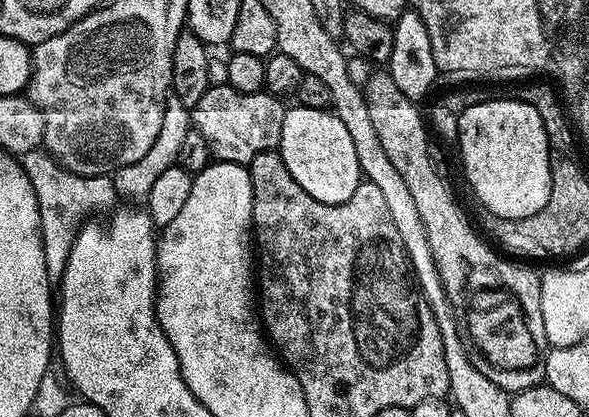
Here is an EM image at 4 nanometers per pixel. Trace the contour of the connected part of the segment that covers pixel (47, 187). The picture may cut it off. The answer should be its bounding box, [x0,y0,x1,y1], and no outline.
[20,149,118,282]

